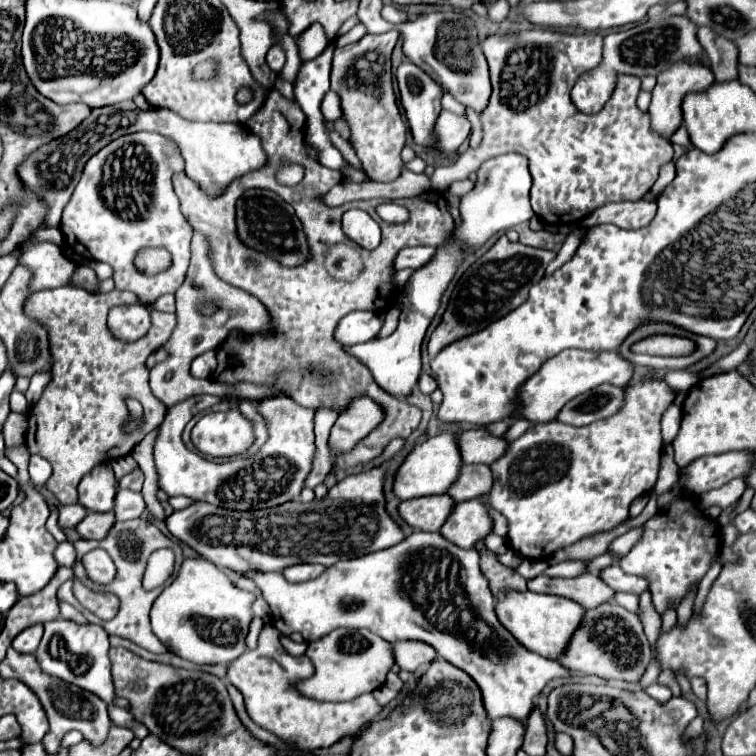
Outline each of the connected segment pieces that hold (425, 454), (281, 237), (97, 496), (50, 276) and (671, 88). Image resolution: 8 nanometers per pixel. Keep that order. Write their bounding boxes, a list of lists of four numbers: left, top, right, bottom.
[[394,432,462,500],[236,188,310,268],[78,464,116,512],[20,240,78,292],[650,60,714,138]]

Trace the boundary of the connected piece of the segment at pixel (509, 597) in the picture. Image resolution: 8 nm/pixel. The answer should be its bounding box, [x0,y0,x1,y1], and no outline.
[496,590,584,660]

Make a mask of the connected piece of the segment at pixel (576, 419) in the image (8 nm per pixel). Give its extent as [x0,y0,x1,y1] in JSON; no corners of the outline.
[560,384,624,426]

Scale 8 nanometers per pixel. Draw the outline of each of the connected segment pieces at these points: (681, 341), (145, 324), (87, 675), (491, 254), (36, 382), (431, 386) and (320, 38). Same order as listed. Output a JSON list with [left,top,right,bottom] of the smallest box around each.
[[632,334,698,356],[110,306,150,342],[34,618,148,738],[428,236,556,356],[26,371,51,404],[418,373,438,394],[296,22,328,60]]

